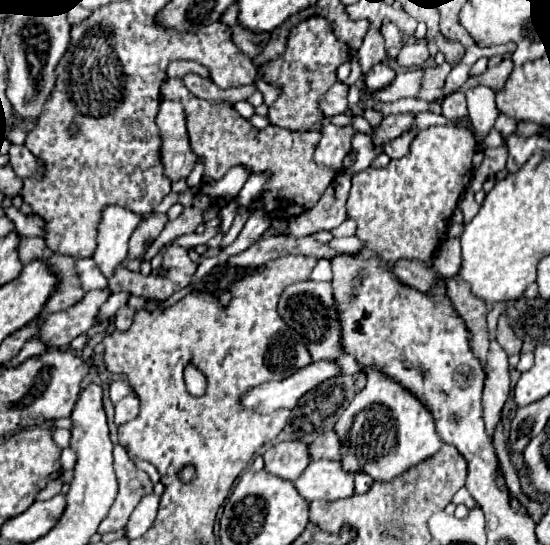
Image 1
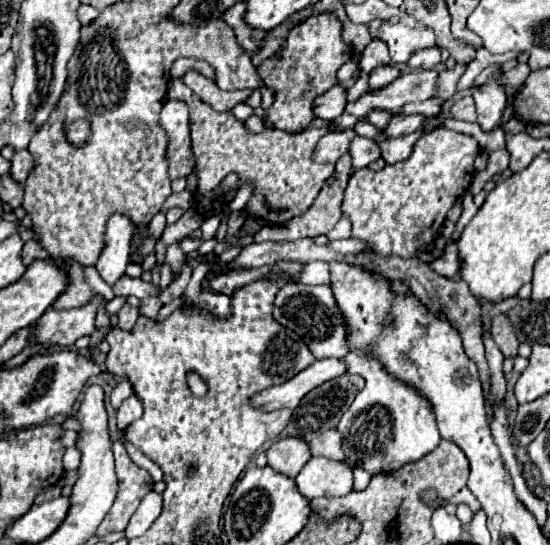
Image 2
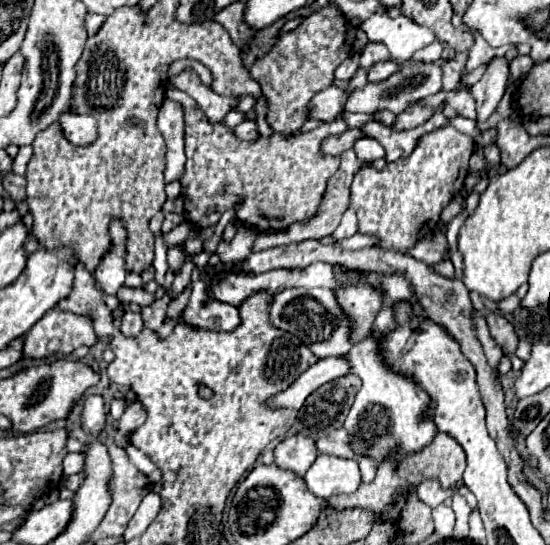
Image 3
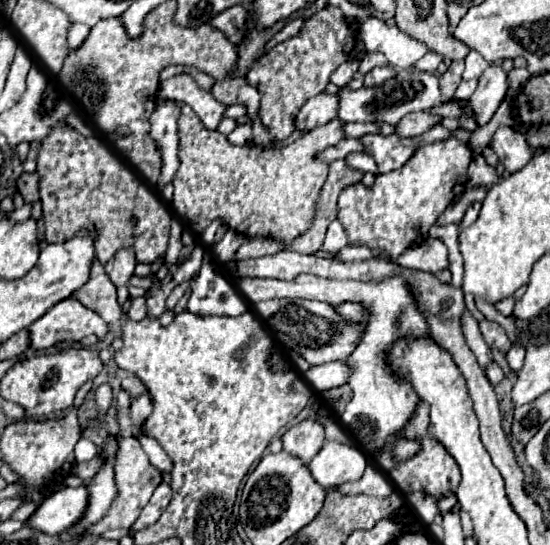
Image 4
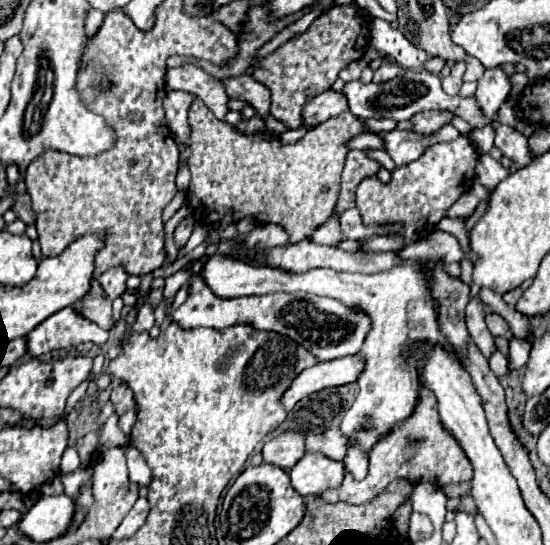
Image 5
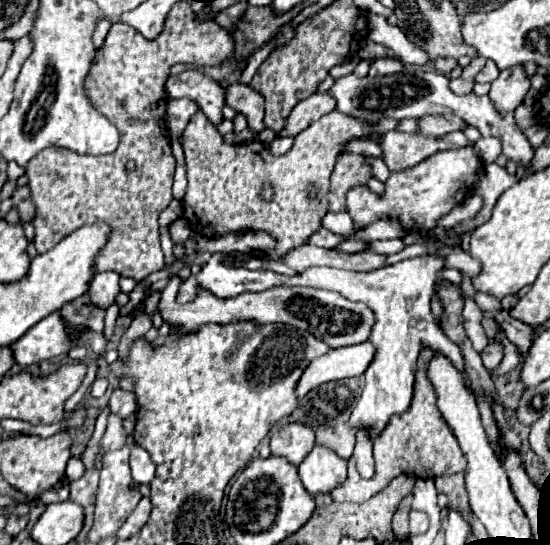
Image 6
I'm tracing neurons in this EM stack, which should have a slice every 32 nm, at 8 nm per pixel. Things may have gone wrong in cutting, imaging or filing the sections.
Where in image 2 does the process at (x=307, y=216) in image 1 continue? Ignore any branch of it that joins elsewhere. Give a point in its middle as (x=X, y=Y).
(x=323, y=217)

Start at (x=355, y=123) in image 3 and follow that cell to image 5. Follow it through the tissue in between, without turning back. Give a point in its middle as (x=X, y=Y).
(x=371, y=125)

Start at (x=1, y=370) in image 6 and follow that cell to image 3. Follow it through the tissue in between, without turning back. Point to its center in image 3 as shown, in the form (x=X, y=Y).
(x=13, y=354)

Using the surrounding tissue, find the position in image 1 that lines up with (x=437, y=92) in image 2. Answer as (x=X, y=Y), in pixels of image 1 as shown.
(x=430, y=89)

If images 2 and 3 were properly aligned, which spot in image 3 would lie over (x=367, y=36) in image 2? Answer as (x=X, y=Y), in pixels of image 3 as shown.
(x=366, y=34)

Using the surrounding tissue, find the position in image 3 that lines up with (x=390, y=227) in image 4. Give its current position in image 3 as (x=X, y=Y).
(x=399, y=216)

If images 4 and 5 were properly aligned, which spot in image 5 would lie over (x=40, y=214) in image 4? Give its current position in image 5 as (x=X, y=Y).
(x=33, y=231)

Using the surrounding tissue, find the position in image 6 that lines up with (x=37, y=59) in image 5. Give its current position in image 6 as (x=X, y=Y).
(x=42, y=61)

